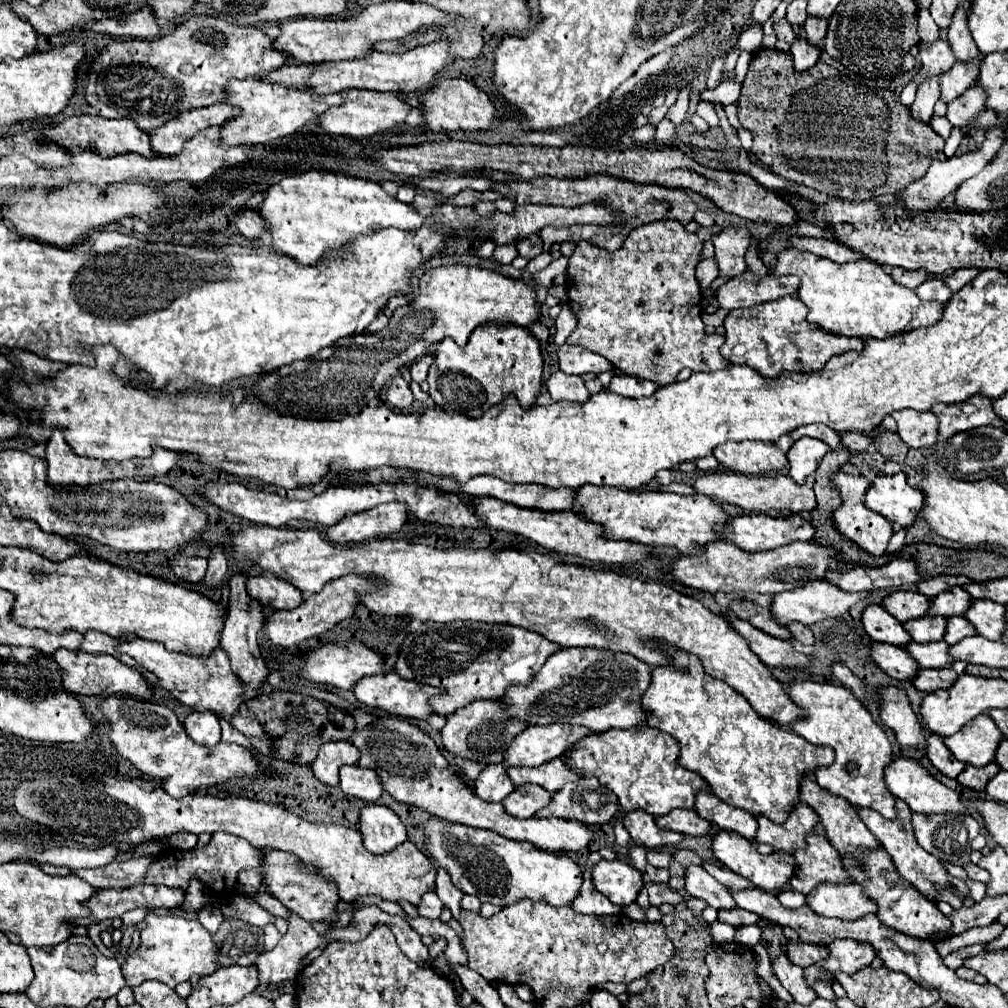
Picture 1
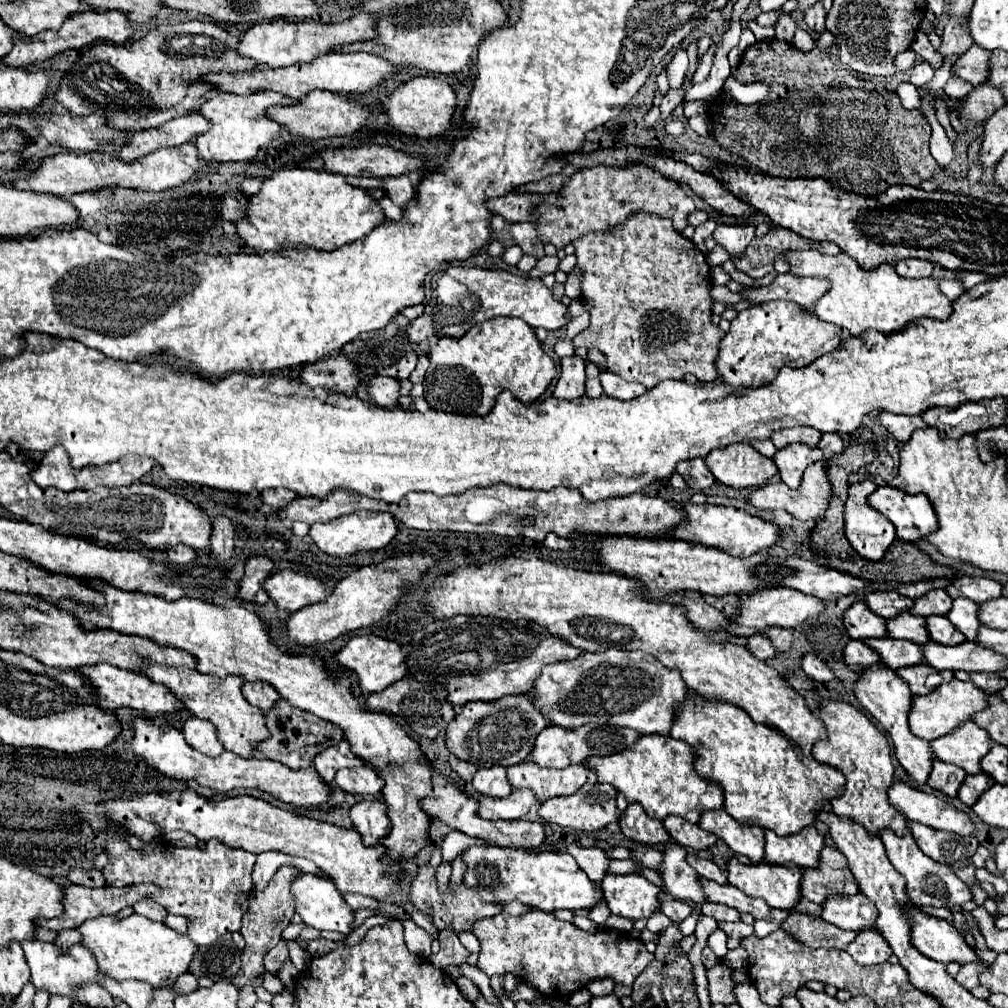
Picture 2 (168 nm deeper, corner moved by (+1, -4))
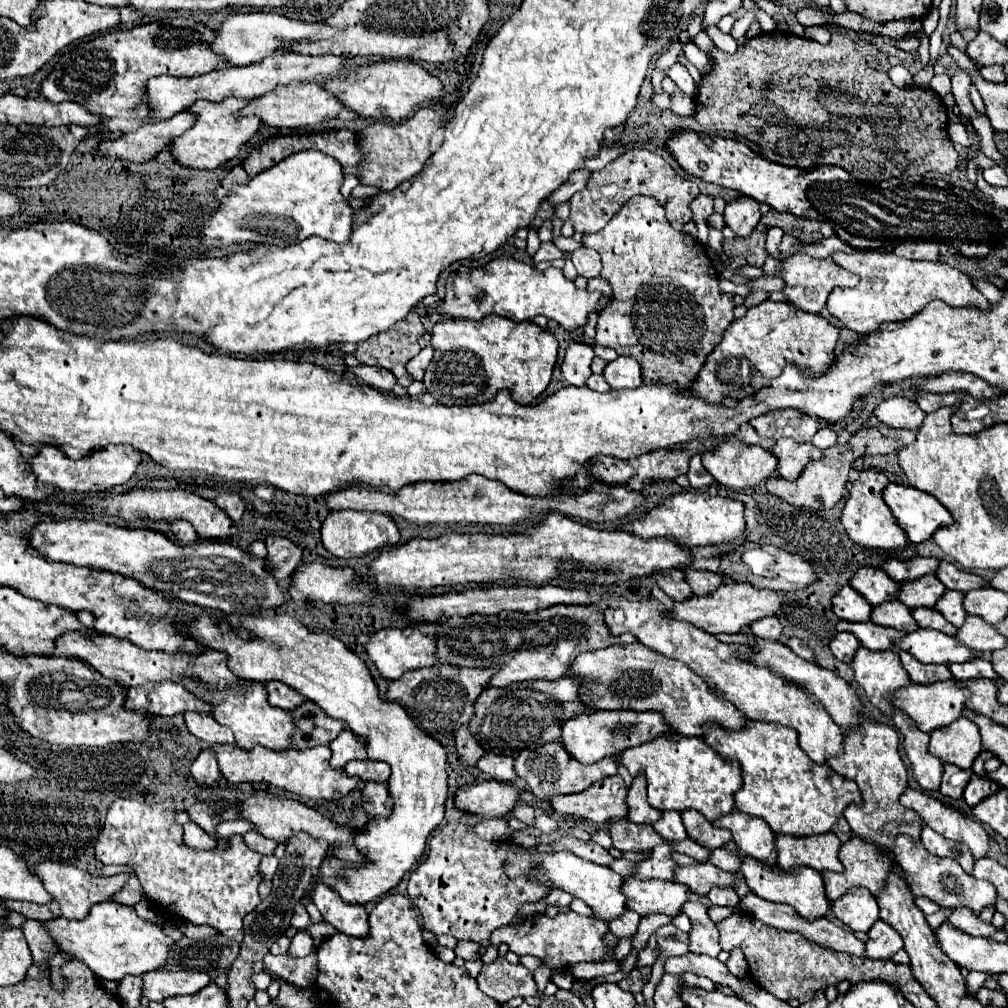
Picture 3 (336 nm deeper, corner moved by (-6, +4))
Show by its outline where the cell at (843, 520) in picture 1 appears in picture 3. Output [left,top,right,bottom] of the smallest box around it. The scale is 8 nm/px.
[841,469,907,550]

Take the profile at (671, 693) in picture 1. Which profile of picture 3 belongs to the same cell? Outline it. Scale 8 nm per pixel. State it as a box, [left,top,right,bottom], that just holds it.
[703,719,861,837]

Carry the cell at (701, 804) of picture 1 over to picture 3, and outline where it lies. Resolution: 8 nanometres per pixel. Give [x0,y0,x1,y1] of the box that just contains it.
[713,811,775,865]

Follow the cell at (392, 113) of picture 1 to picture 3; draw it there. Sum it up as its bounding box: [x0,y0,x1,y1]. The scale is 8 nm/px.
[241,83,345,129]

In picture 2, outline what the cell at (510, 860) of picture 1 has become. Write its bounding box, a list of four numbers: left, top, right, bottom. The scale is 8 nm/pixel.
[462,845,604,911]

